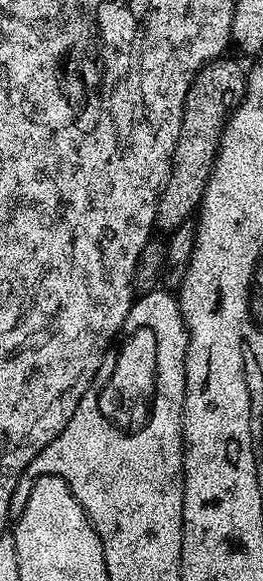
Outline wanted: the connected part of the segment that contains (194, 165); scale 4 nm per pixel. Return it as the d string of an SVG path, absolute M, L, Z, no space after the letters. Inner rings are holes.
M221 55L215 61L203 65L196 78L190 83L184 100L184 118L178 135L178 143L172 152L172 164L168 178L156 199L157 230L171 231L189 220L199 210L200 200L204 197L204 188L208 176L212 174L212 164L216 161L216 151L220 147L220 132L228 121L232 110L244 98L246 84L245 66L231 61L228 55Z

